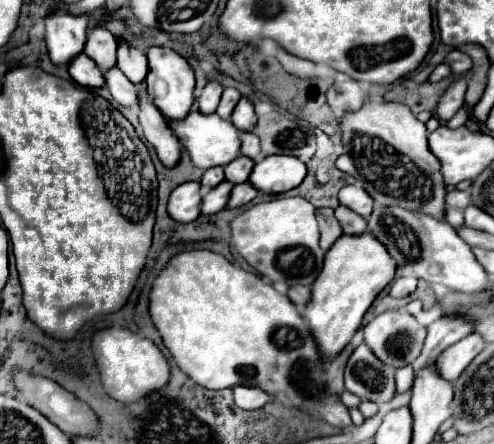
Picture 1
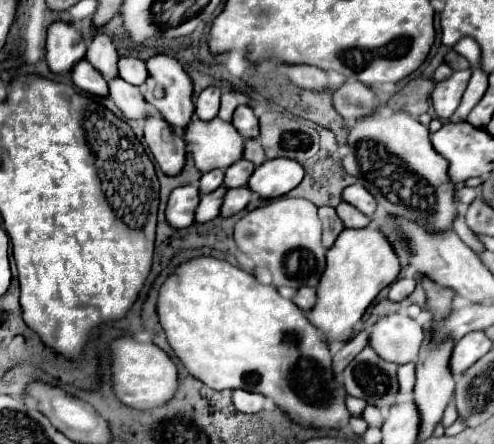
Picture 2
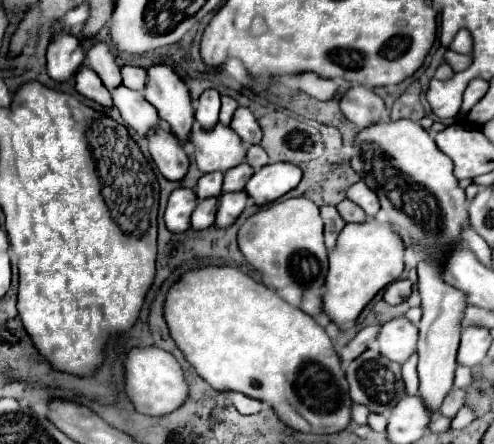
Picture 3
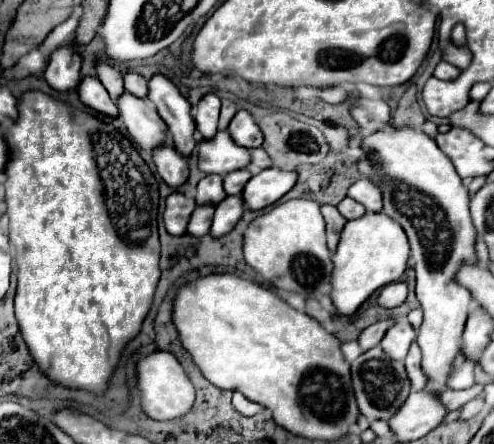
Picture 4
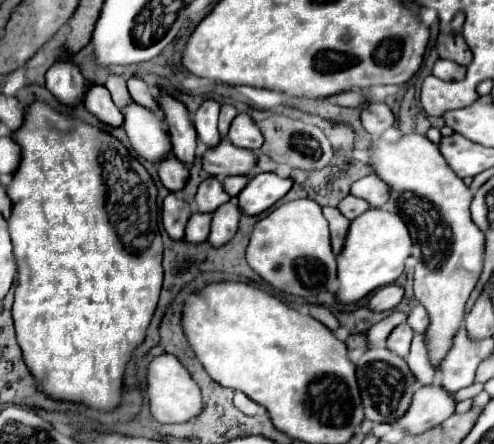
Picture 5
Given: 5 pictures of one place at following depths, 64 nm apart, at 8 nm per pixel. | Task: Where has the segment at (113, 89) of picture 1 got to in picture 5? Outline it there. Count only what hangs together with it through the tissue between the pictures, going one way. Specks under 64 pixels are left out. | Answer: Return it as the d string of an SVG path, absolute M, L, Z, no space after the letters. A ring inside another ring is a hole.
M136 102L124 108L124 130L130 138L132 150L154 166L172 152L170 136L166 132L168 128L156 114L158 112L142 108Z

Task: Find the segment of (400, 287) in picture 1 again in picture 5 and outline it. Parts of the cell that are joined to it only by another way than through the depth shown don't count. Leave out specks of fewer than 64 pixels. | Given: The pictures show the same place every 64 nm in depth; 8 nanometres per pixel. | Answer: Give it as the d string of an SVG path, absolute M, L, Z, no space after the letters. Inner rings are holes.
M392 284L392 286L384 286L380 290L376 290L370 300L368 300L368 308L372 312L384 312L384 310L392 310L398 306L398 302L404 296L404 288Z

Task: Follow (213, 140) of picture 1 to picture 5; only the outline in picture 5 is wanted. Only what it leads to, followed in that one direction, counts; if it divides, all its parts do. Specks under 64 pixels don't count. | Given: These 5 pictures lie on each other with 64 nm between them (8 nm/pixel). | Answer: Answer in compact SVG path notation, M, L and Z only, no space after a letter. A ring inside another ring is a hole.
M222 140L216 148L210 148L204 152L204 170L212 176L252 176L256 168L256 152L236 148L228 140Z

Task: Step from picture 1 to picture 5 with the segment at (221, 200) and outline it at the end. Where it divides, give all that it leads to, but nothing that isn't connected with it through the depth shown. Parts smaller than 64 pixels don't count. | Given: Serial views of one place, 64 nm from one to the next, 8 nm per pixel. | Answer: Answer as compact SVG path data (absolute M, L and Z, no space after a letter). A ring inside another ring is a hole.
M194 214L188 220L184 242L188 242L188 244L202 244L204 240L208 240L210 222L212 222L212 214Z

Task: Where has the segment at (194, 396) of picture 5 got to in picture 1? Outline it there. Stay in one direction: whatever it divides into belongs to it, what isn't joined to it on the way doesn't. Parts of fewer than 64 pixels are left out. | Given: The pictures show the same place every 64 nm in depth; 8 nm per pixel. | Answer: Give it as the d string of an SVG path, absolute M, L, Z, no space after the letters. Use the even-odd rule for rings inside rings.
M108 328L94 336L94 352L96 362L102 372L102 384L106 394L120 402L140 400L140 396L148 396L148 392L160 392L170 376L170 364L160 352L160 348L148 340L138 338L134 332L124 328Z

